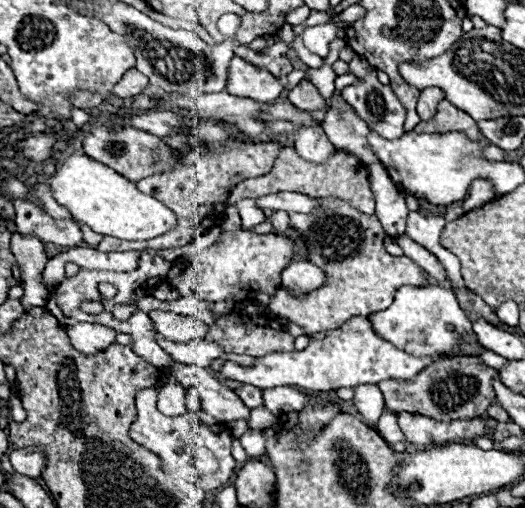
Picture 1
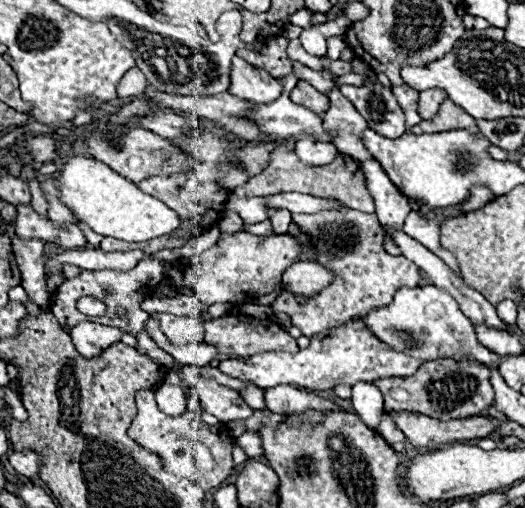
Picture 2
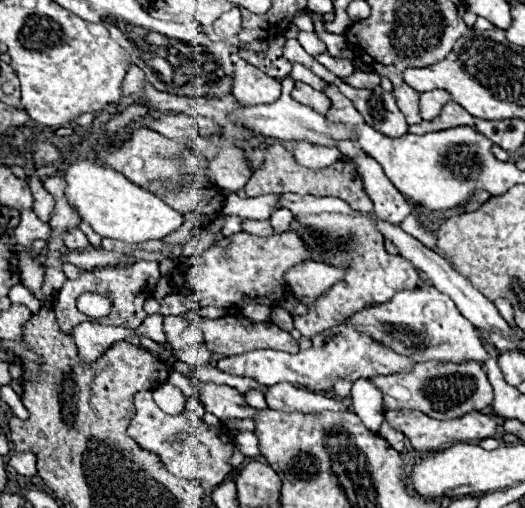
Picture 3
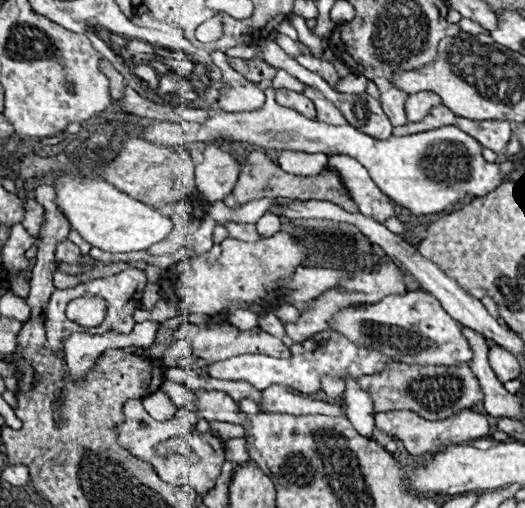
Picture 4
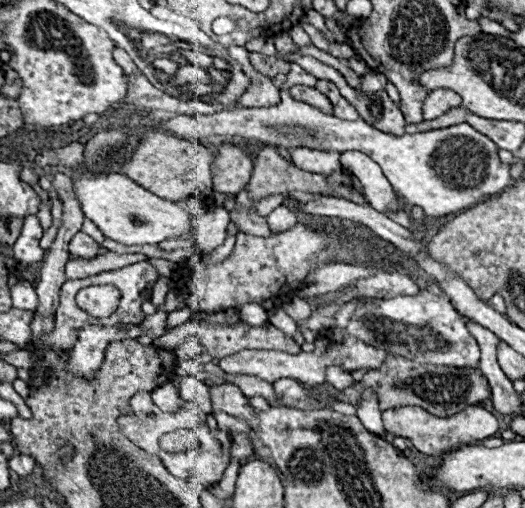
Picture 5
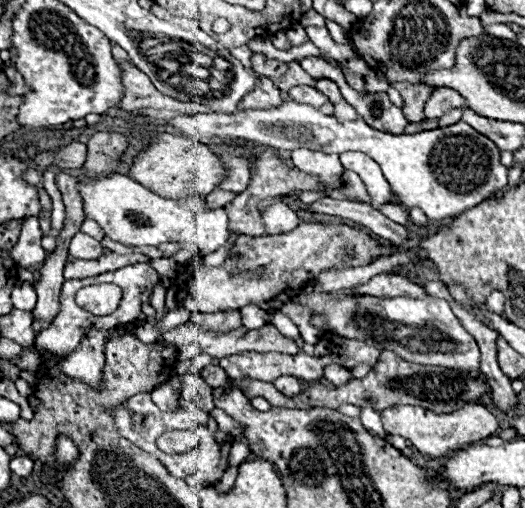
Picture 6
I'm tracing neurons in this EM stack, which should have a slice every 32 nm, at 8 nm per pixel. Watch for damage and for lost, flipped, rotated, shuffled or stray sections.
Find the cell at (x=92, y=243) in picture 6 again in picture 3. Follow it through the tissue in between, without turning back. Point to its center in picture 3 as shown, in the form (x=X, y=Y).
(x=75, y=241)

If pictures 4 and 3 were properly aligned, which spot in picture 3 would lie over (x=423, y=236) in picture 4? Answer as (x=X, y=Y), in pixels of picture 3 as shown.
(x=435, y=234)

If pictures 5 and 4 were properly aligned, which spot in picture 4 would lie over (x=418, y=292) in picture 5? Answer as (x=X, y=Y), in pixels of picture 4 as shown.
(x=407, y=294)

